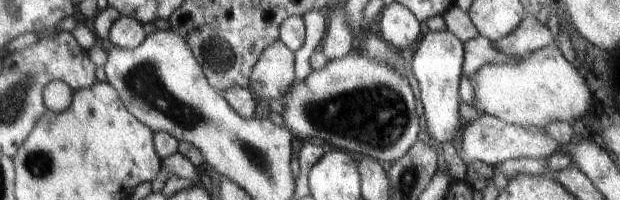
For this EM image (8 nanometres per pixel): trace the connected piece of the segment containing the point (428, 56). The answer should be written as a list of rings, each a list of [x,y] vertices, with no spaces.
[[[449,29],[443,32],[429,32],[422,38],[412,59],[412,72],[421,88],[420,99],[428,130],[433,140],[442,147],[444,142],[451,142],[462,123],[459,114],[459,84],[464,74],[464,42]]]

